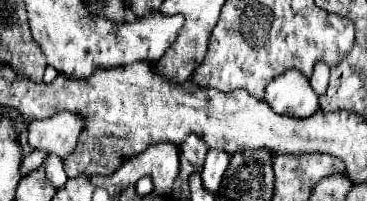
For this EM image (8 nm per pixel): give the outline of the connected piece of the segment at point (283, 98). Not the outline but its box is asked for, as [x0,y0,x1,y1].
[264,70,318,118]

